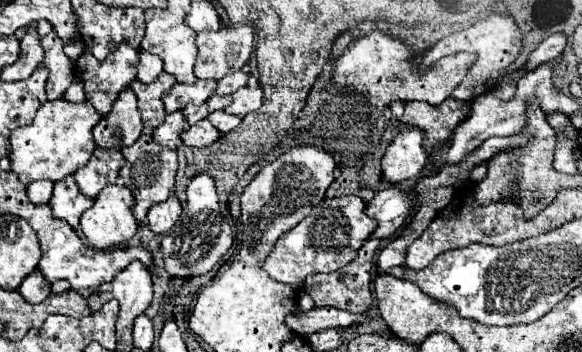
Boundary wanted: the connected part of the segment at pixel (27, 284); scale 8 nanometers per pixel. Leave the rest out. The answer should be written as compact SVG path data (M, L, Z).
M33 271L21 285L19 285L19 293L23 295L25 301L31 301L31 303L41 303L49 293L51 293L51 283L39 273L39 271Z

